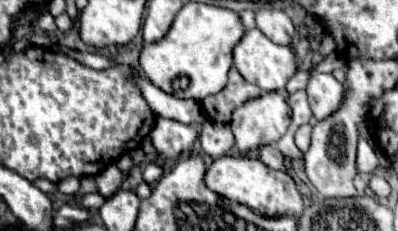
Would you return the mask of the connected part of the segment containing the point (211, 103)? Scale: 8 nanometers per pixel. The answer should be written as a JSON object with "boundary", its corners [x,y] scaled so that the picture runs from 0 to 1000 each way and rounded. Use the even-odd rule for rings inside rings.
{"boundary":[[[590,286],[575,303],[575,355],[570,372],[540,407],[525,416],[505,442],[515,494],[535,519],[535,528],[580,528],[580,494],[595,459],[606,459],[611,442],[621,442],[636,416],[651,416],[656,390],[636,364],[626,364],[595,303]]]}

